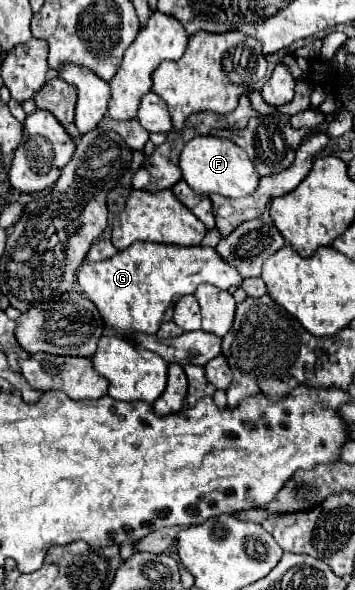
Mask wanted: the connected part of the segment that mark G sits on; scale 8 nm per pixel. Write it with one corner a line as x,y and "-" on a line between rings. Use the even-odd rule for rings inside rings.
138,241
111,259
99,263
85,261
79,269
77,281
113,331
121,335
123,331
143,331
153,335
165,321
171,321
175,303
183,295
195,293
201,283
229,289
243,279
239,279
235,269
223,263
211,247
163,247

